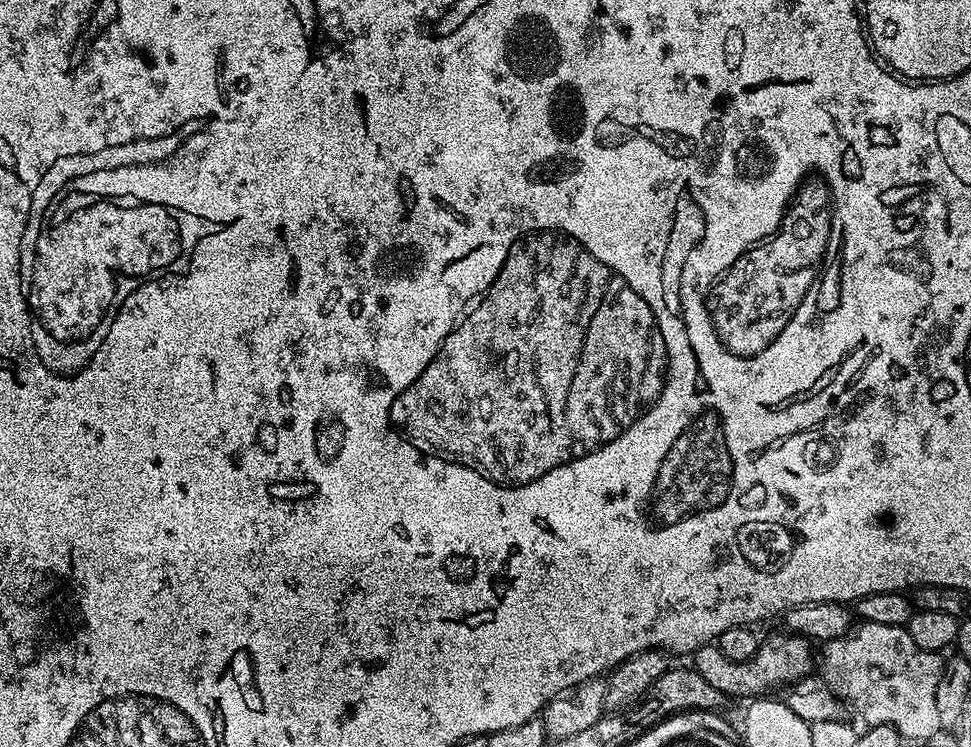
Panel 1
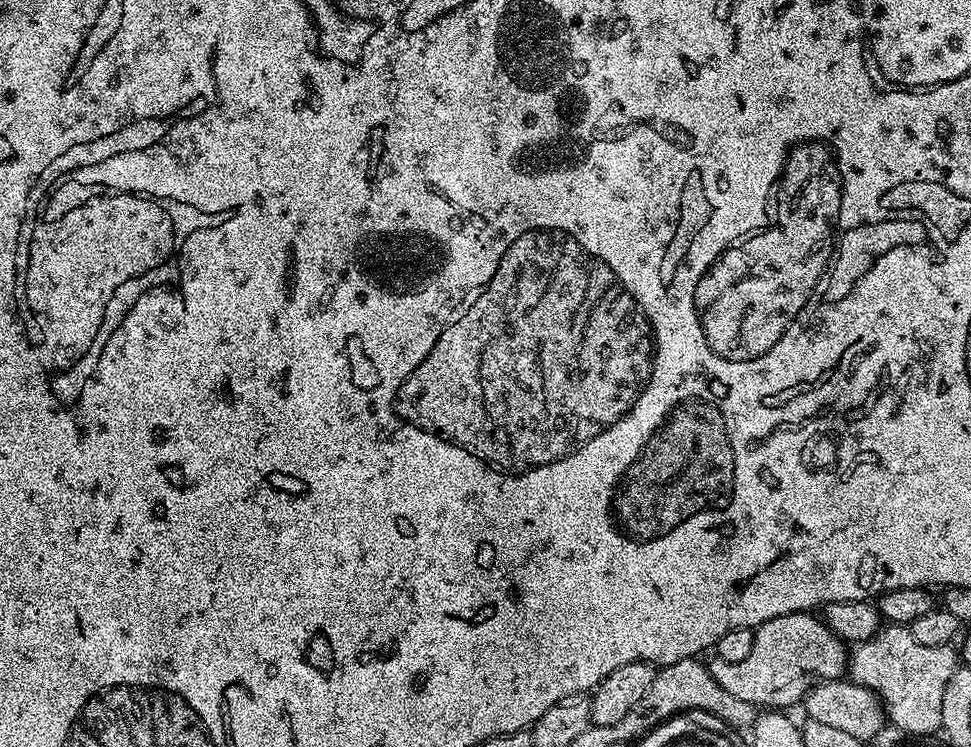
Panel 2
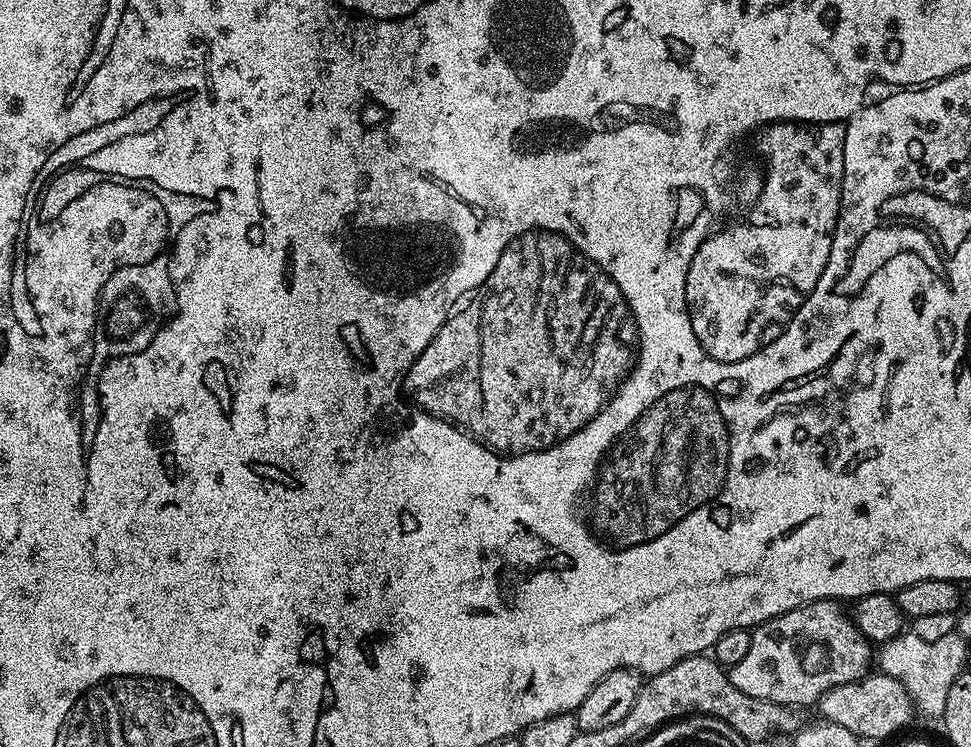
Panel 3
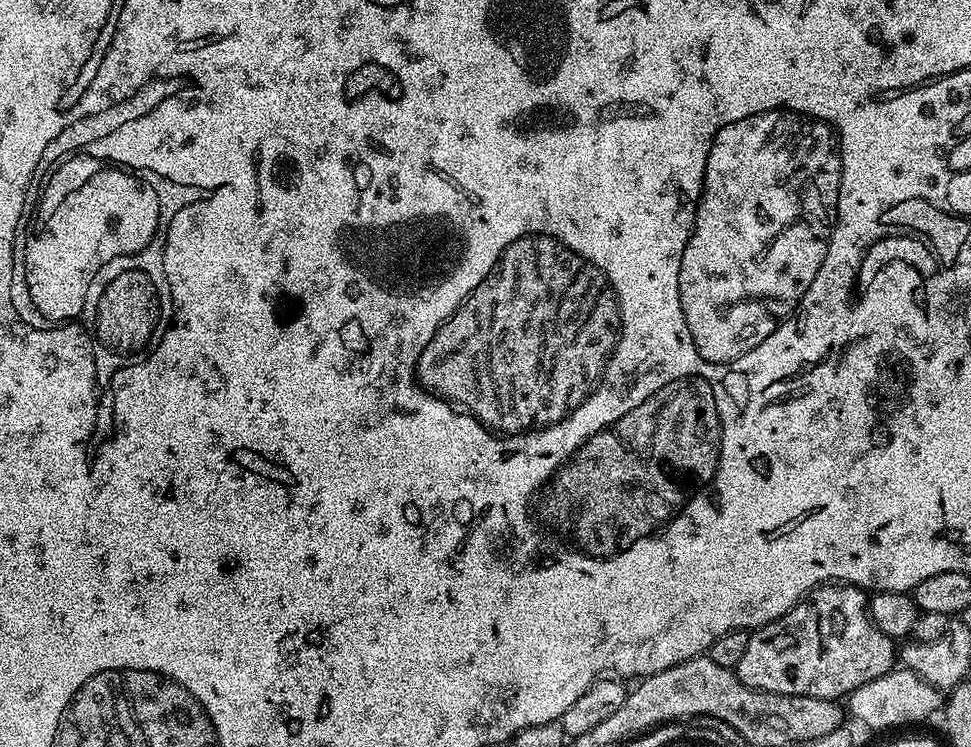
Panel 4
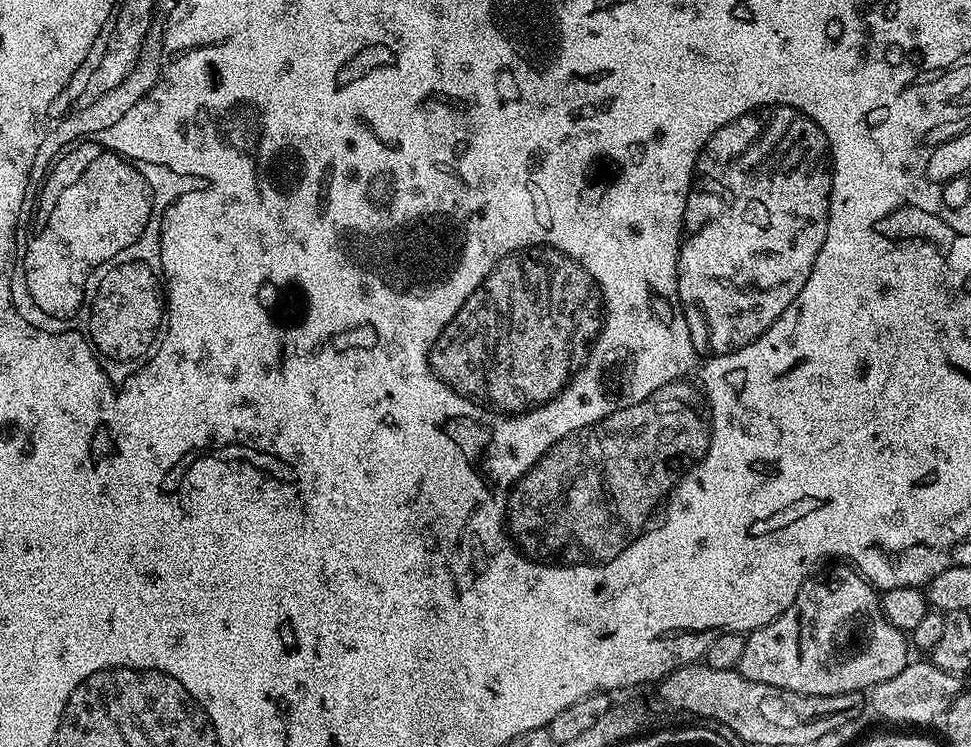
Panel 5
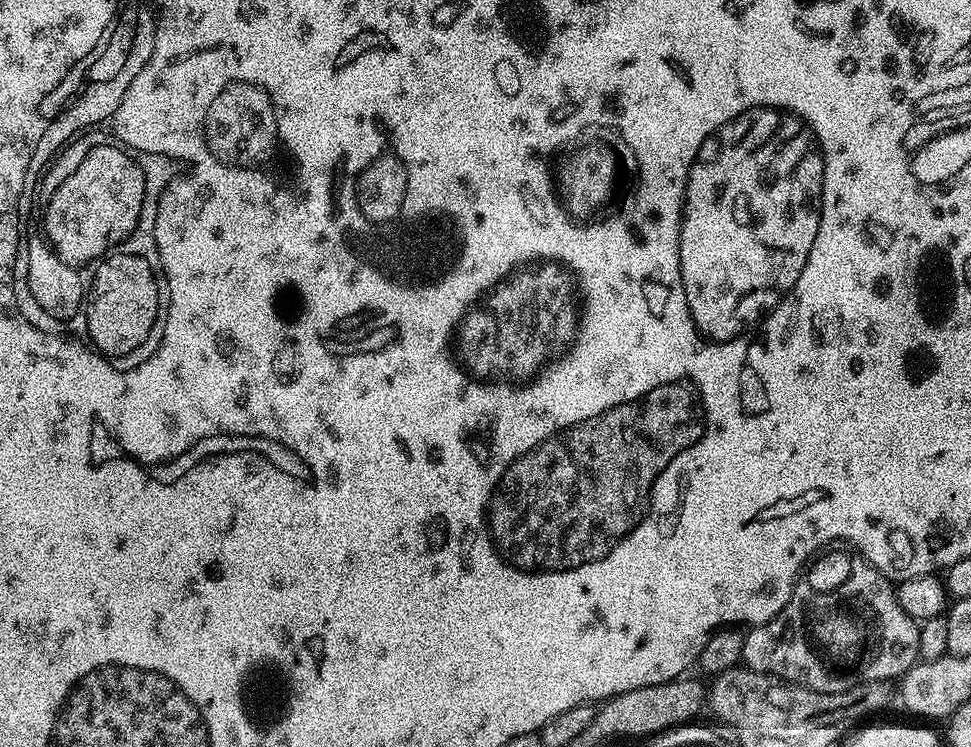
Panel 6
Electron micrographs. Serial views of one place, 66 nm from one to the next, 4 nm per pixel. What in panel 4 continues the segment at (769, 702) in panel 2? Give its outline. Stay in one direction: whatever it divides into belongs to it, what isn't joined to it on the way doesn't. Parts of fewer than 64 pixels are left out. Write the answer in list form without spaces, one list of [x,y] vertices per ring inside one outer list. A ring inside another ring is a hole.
[[[829,582],[820,585],[819,588],[813,588],[805,599],[801,600],[796,607],[790,609],[782,618],[778,618],[769,624],[762,625],[761,628],[755,629],[755,631],[749,635],[746,654],[742,654],[742,662],[738,662],[738,666],[734,669],[737,678],[741,680],[743,684],[750,686],[754,690],[762,690],[770,694],[817,696],[818,698],[826,698],[827,700],[835,701],[839,701],[841,698],[847,698],[854,690],[858,690],[858,686],[866,686],[866,682],[874,682],[874,678],[882,678],[887,672],[893,671],[894,665],[898,660],[898,648],[894,640],[884,634],[882,630],[875,625],[869,612],[869,601],[865,589],[855,588],[853,584]]]

